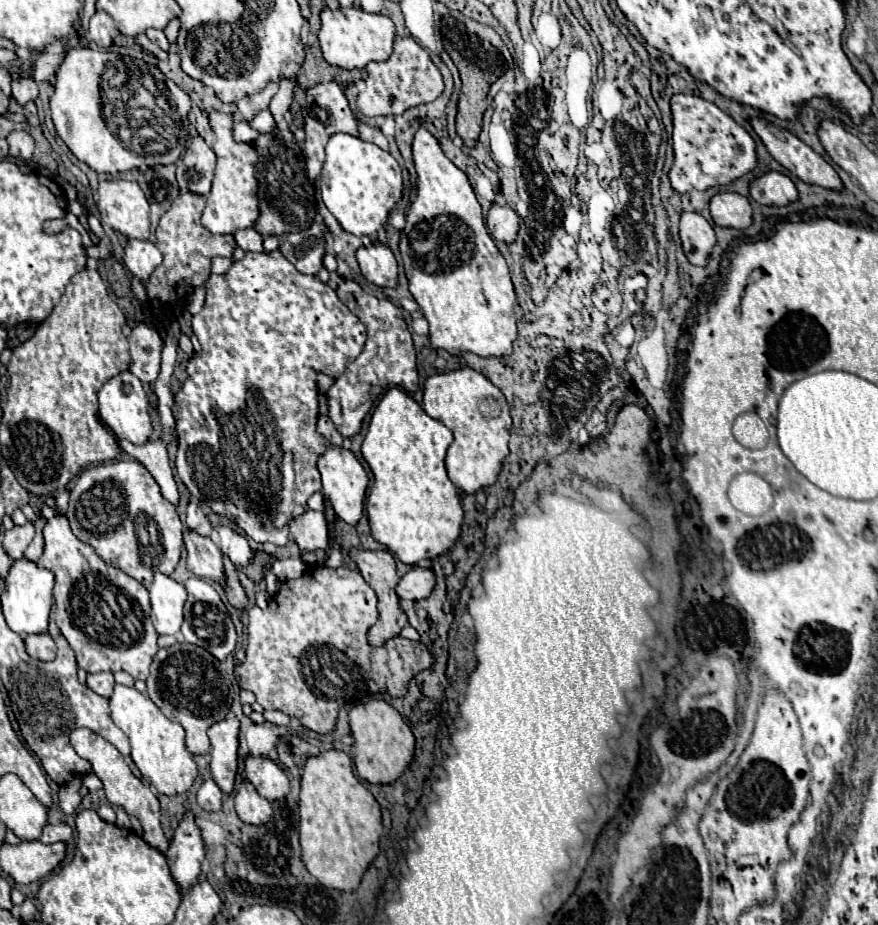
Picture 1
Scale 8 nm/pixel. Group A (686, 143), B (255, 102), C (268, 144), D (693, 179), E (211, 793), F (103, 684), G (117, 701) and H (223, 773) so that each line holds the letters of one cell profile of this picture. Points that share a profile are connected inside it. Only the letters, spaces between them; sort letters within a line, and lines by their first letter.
A D
B
C
E
F
G
H

